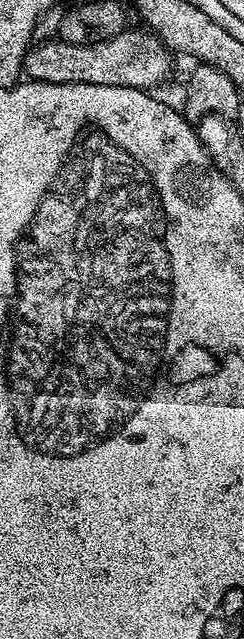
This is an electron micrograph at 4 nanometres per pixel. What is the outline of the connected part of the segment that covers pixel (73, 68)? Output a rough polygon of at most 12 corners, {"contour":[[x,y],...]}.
{"contour":[[153,32],[96,44],[33,43],[23,75],[43,84],[152,90],[170,53]]}

